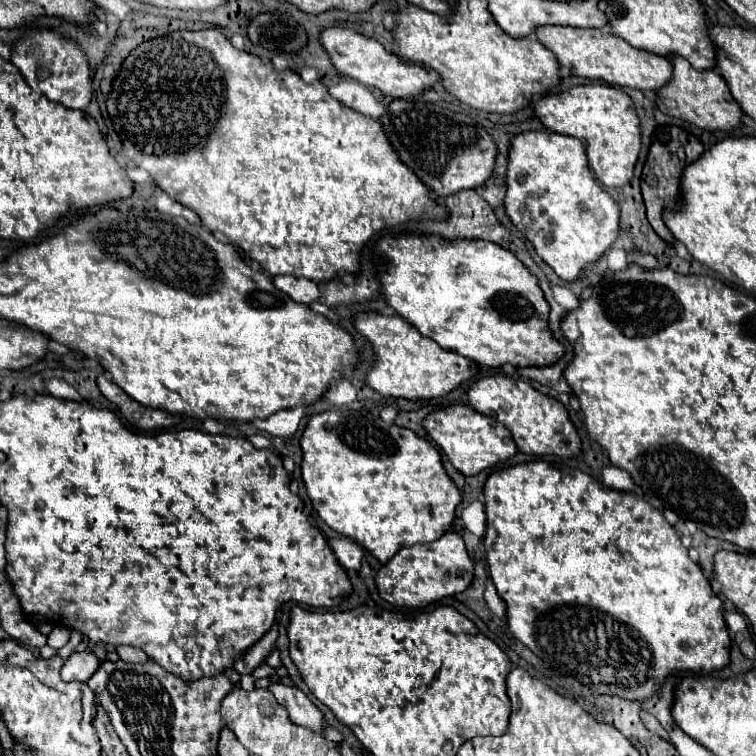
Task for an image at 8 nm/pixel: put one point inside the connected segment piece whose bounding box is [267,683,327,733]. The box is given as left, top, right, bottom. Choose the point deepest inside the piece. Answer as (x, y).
(301, 711)

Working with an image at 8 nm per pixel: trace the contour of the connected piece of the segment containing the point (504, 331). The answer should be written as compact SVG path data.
M401 233L381 237L373 252L382 265L377 281L381 283L381 295L387 305L439 347L459 353L483 367L501 367L505 363L513 367L545 367L563 355L563 345L547 329L549 305L543 299L543 291L537 279L511 251L495 243L485 243L483 239L449 243L449 239L437 239L437 235Z

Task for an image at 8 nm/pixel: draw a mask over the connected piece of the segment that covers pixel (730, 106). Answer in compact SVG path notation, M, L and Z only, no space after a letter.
M671 55L669 57L671 65L673 65L673 75L671 79L661 87L657 89L657 107L665 113L665 115L673 115L673 117L679 117L687 123L693 123L701 129L723 129L723 131L729 131L729 129L735 129L741 125L741 107L735 103L725 79L715 71L715 69L709 69L709 71L697 71L689 65L687 59L681 59L679 55Z

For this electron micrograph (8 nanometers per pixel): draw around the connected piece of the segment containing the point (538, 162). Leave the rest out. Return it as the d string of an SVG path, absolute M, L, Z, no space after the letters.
M525 131L511 139L507 153L505 173L507 193L503 199L505 213L511 223L529 239L537 255L563 279L573 281L585 265L597 261L605 249L613 245L619 235L619 207L617 203L597 185L593 173L587 167L587 155L583 143L569 135L553 131Z

